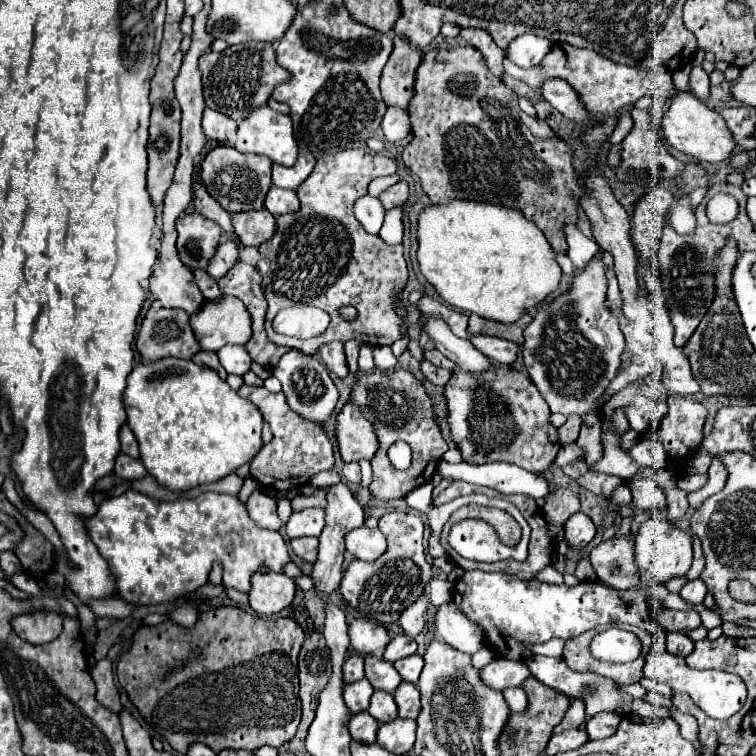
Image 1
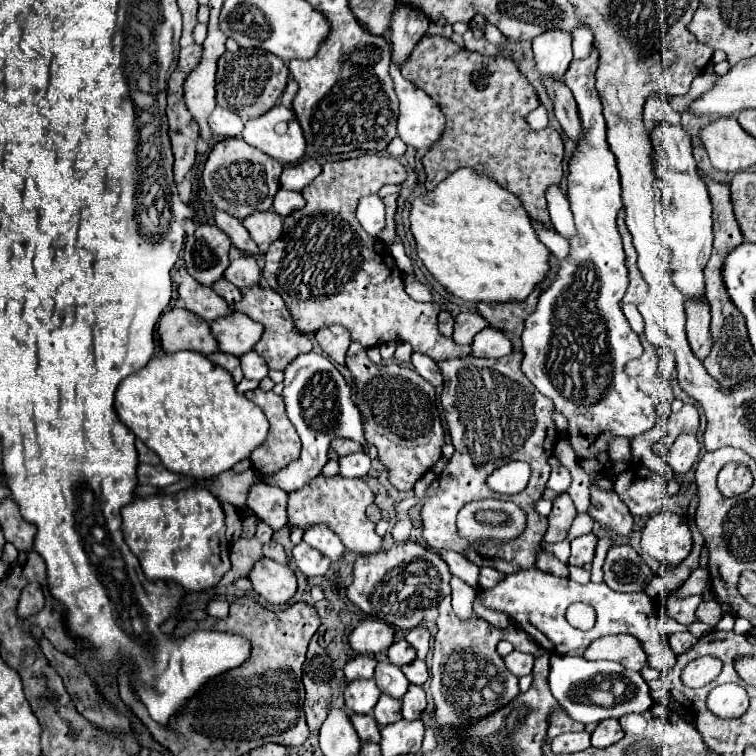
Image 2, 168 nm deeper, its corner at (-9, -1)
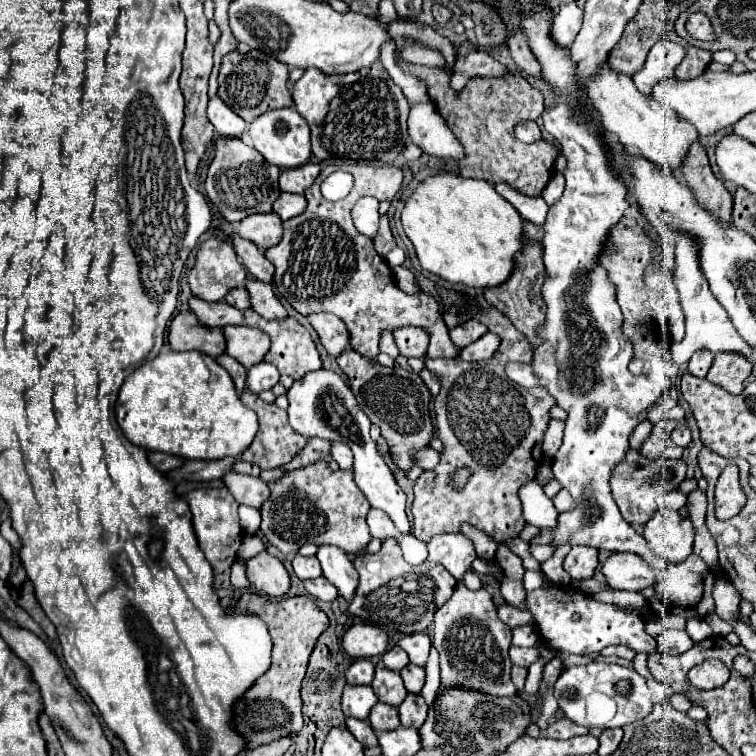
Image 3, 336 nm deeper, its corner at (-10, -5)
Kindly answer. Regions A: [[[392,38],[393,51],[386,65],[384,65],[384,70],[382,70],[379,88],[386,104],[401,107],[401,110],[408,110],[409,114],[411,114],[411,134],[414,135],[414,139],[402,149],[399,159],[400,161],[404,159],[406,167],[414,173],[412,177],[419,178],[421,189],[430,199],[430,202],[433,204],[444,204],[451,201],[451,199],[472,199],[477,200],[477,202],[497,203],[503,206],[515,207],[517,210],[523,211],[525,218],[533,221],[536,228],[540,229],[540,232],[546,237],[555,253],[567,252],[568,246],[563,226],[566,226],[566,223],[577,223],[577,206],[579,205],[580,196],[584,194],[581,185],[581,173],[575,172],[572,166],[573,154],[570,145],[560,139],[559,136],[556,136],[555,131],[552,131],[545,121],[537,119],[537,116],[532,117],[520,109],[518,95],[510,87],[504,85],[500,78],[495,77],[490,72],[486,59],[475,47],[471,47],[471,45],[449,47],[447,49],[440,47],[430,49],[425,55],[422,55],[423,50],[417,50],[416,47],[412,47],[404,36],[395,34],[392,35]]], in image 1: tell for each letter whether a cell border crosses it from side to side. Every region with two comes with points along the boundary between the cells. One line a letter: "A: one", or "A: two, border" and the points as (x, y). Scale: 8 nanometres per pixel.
A: two, border (422, 55), (419, 65), (415, 69), (413, 93), (408, 100), (408, 109)

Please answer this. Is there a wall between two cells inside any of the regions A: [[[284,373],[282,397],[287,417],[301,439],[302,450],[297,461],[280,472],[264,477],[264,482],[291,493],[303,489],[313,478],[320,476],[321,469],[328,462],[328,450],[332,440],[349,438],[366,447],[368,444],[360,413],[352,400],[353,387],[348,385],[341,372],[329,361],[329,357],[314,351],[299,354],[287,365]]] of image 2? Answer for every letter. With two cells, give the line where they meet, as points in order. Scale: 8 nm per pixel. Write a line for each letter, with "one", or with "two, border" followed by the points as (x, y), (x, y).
A: one

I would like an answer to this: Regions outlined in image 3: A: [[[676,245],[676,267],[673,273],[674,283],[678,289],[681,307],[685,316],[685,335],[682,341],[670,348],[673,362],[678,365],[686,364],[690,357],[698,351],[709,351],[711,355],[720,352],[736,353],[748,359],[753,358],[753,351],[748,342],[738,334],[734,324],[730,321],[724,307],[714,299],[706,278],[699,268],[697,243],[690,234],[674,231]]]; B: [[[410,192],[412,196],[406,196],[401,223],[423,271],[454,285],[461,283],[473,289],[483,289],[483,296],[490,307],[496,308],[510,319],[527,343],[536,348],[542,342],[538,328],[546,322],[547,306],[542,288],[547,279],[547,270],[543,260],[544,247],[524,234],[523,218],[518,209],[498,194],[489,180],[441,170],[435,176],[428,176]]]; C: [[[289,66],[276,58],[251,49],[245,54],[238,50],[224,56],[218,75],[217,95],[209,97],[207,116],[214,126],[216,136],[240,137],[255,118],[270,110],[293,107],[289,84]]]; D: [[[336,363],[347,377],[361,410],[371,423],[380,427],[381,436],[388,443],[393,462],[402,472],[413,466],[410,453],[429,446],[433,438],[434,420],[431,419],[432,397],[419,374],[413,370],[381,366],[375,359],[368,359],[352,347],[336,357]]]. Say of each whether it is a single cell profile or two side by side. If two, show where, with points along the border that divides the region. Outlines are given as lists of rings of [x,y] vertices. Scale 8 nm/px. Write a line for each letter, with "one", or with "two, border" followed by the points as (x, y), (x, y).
A: one
B: two, border (523, 233), (522, 247), (513, 256), (513, 265), (508, 277), (498, 285), (483, 289)
C: two, border (217, 94), (232, 109), (248, 123)
D: one

